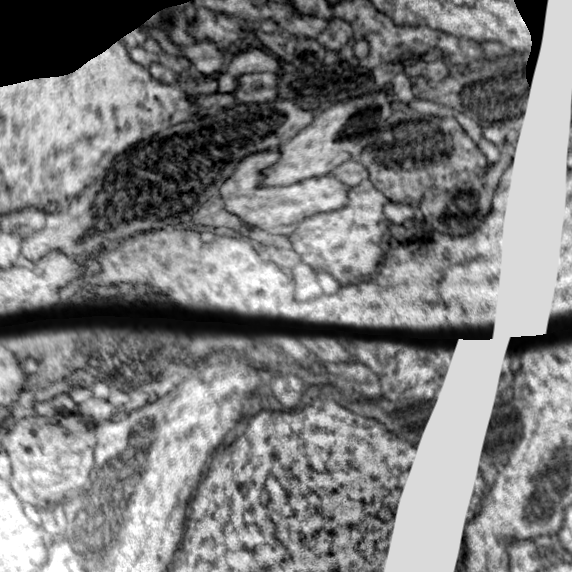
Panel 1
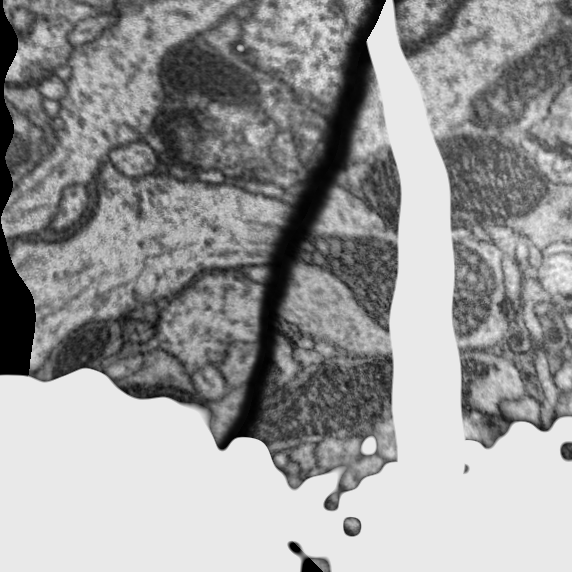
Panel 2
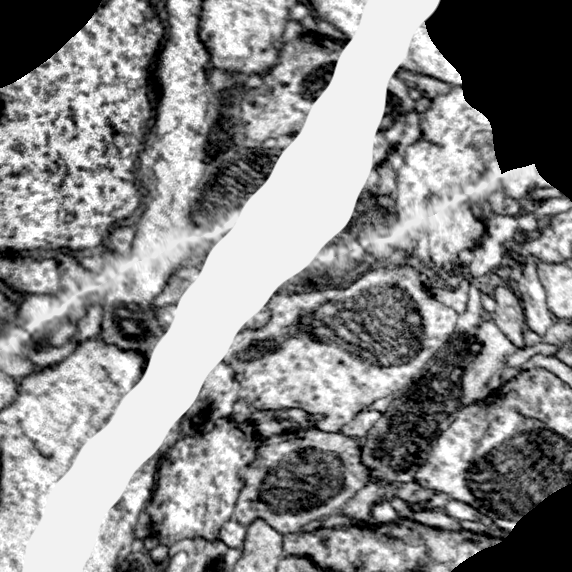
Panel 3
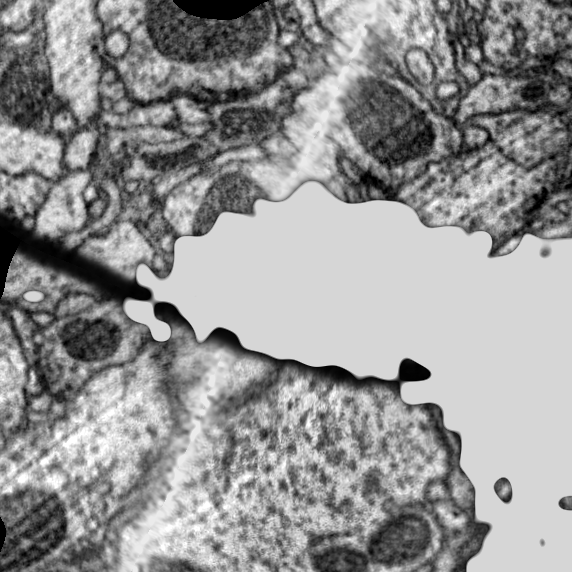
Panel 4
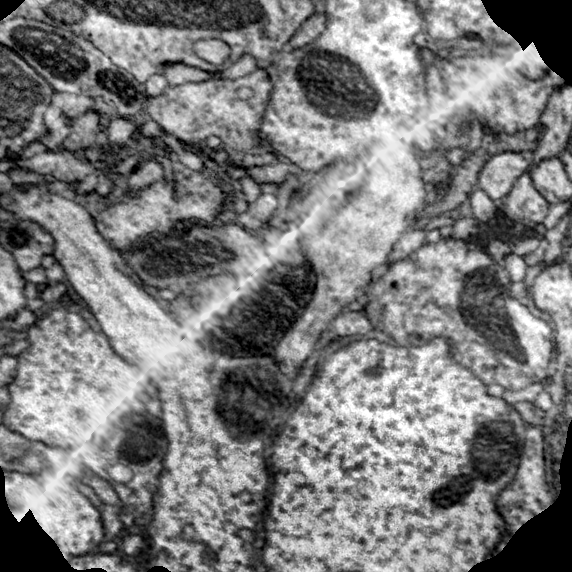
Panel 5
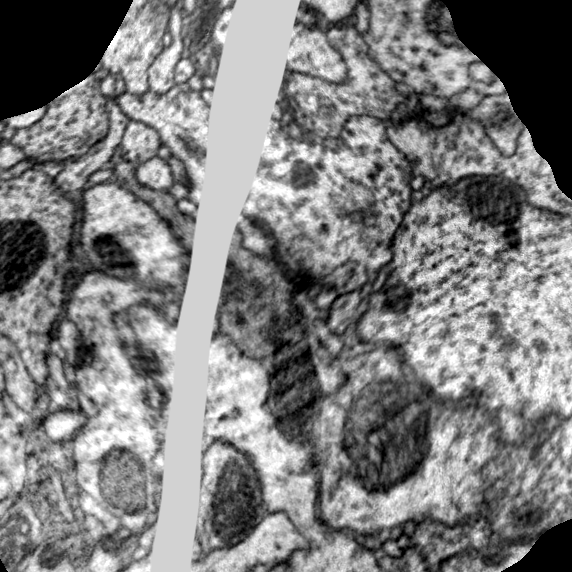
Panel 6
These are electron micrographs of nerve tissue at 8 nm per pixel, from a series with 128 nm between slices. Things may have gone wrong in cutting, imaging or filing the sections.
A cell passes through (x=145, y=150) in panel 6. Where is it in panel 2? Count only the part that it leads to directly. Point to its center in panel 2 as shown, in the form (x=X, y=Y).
(x=138, y=159)

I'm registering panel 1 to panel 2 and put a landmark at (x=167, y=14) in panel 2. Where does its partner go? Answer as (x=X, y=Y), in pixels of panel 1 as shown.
(x=525, y=486)

